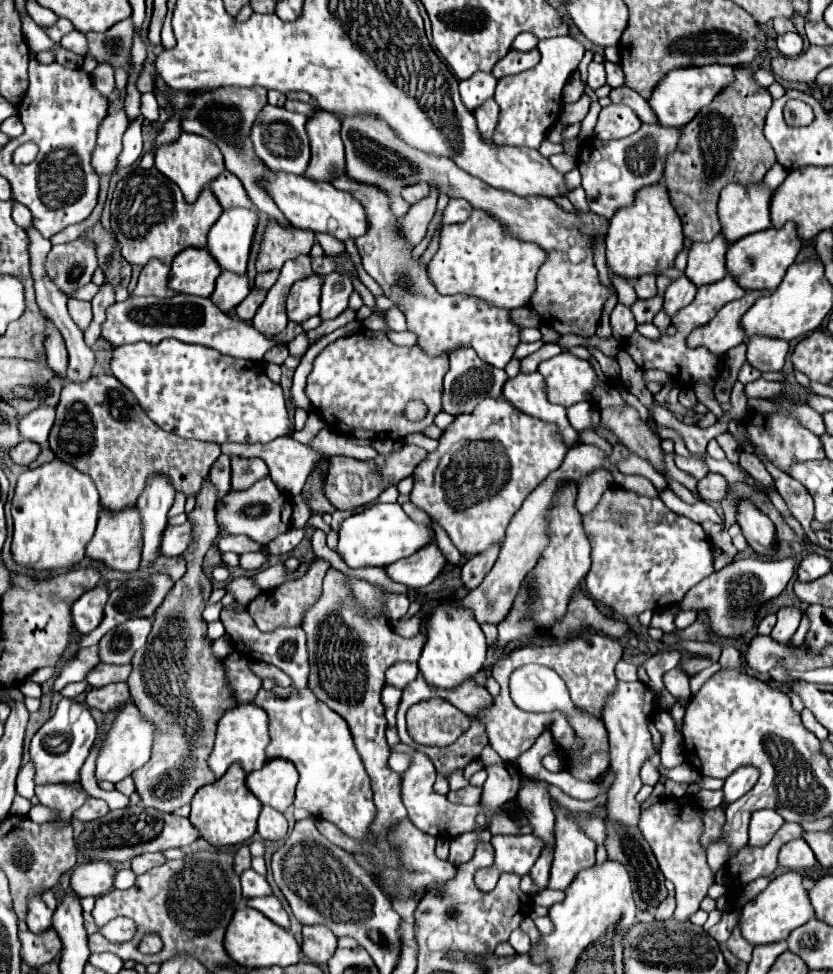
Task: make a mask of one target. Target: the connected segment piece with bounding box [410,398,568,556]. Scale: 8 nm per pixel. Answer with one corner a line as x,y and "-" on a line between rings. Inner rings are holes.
484,398
480,406
472,414
458,416
452,426
448,426
440,436
440,446
436,452
432,452
420,466
414,470
414,488
410,494
410,500
422,508
426,514
430,514
442,528
448,532
454,546
466,554
474,556
482,550
486,550
492,542
502,542
506,526
510,518
516,514
516,510
522,506
524,498
546,480
546,476
560,468
564,456
568,452
568,446
560,438
556,424
548,424
544,420
532,418
510,406
504,398
492,400

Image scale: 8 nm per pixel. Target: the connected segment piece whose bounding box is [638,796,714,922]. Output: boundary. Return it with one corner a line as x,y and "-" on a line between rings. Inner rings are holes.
682,796
682,798
662,798
656,804
644,808
640,812
638,828
642,830
646,842
650,844
662,874
666,880
674,882
676,886
676,912
674,918
680,918
682,922
690,918
700,908
700,902
704,900
708,888
714,882
714,874
706,862
706,850
700,844
700,836
704,832
702,822
702,808
698,806
698,800
694,796

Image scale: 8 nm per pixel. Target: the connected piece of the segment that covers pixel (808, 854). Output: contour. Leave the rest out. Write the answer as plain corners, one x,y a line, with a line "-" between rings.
792,840
782,846
778,854
778,864
790,870
802,870
802,868
812,868
816,864
816,856
812,848
808,846
806,840

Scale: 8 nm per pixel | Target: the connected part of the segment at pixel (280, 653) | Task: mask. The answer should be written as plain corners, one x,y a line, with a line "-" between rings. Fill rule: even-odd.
224,606
222,614
220,614
222,624
226,626
226,634
232,638
234,648
238,648
242,654
251,660
260,660
266,664
274,664
276,668
280,668
282,672
286,672
294,684
290,690
280,690
276,692
278,696
288,696
292,690
300,690
306,686
308,682
308,650
306,650
306,634
302,630
302,626
294,626
294,628
276,628
274,632
260,632
256,628
256,624
252,622
250,614
246,610
234,610
232,606

